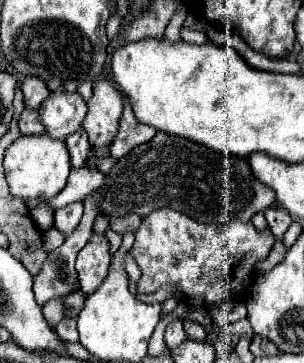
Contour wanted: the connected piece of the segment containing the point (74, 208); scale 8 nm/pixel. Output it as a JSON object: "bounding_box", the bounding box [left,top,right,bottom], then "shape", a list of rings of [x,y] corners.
{"bounding_box":[54,201,84,237],"shape":[[[80,201],[70,203],[70,205],[62,207],[62,209],[58,209],[58,211],[54,213],[54,227],[56,227],[60,233],[64,233],[64,237],[70,235],[70,233],[78,227],[80,217],[82,217],[82,211],[84,211],[84,207],[82,207]]]}

